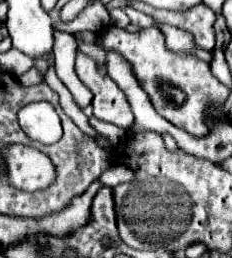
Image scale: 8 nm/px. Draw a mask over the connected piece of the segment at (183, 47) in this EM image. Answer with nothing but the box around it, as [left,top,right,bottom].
[159,25,212,63]

